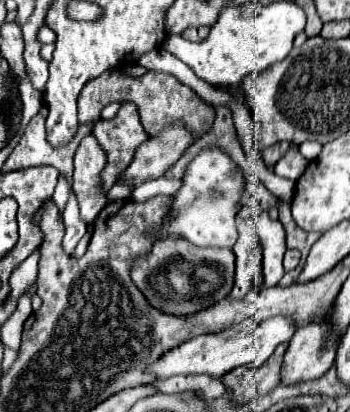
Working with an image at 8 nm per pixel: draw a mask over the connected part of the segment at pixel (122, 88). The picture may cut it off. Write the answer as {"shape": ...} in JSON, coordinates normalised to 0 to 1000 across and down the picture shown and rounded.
{"shape":[[[340,167],[323,172],[300,172],[289,177],[277,192],[254,197],[237,211],[223,240],[223,289],[226,299],[271,294],[289,284],[289,269],[311,255],[311,250],[386,250],[397,260],[397,279],[403,279],[403,303],[420,318],[426,333],[449,333],[471,308],[489,308],[489,299],[517,299],[551,333],[551,347],[569,342],[586,323],[603,318],[609,289],[614,289],[614,265],[603,255],[591,255],[580,240],[569,240],[569,231],[551,221],[546,211],[511,201],[494,182],[483,177],[449,177],[449,172],[420,172],[403,187],[363,187],[351,182]]]}

